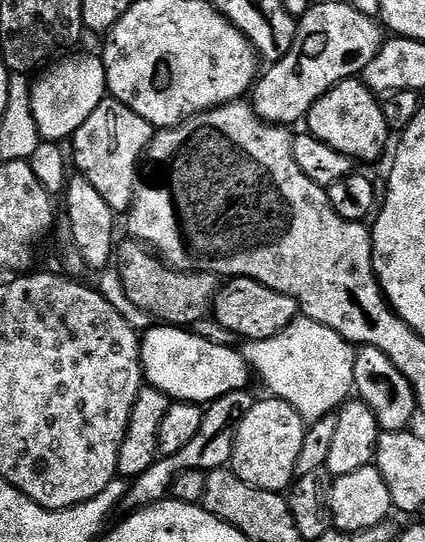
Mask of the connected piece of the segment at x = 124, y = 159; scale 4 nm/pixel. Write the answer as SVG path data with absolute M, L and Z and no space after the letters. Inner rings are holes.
M110 97L102 99L89 113L89 121L77 129L69 146L75 150L73 167L80 171L82 178L109 201L109 205L117 213L130 212L135 201L137 186L137 168L146 156L147 147L157 134L156 128L151 126L145 117L133 113L129 105Z

